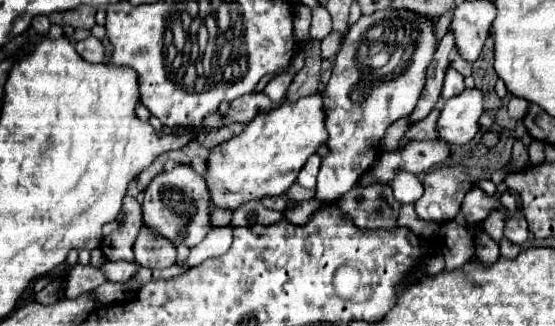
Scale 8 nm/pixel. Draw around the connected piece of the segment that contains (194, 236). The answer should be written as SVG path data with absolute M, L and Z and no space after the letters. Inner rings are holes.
M175 165L175 169L159 173L145 189L143 201L145 227L171 243L185 243L195 247L211 231L211 197L205 179L195 173L189 165Z

